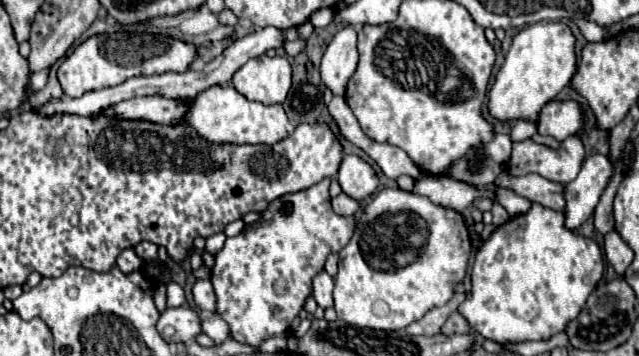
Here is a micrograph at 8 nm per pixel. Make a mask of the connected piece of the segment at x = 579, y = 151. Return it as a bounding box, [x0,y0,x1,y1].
[507,136,585,184]

